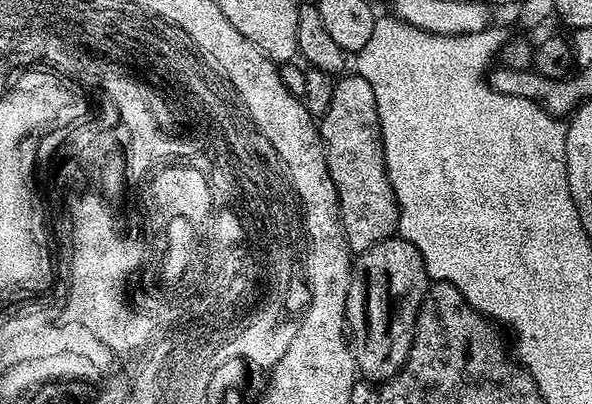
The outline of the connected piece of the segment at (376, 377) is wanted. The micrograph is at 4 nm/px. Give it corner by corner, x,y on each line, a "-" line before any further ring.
391,238
372,246
353,261
346,299
346,322
348,336
352,341
354,363
357,371
371,382
391,380
404,366
410,356
414,341
414,325
418,323
418,310
426,297
428,277
426,267
416,250
406,240

